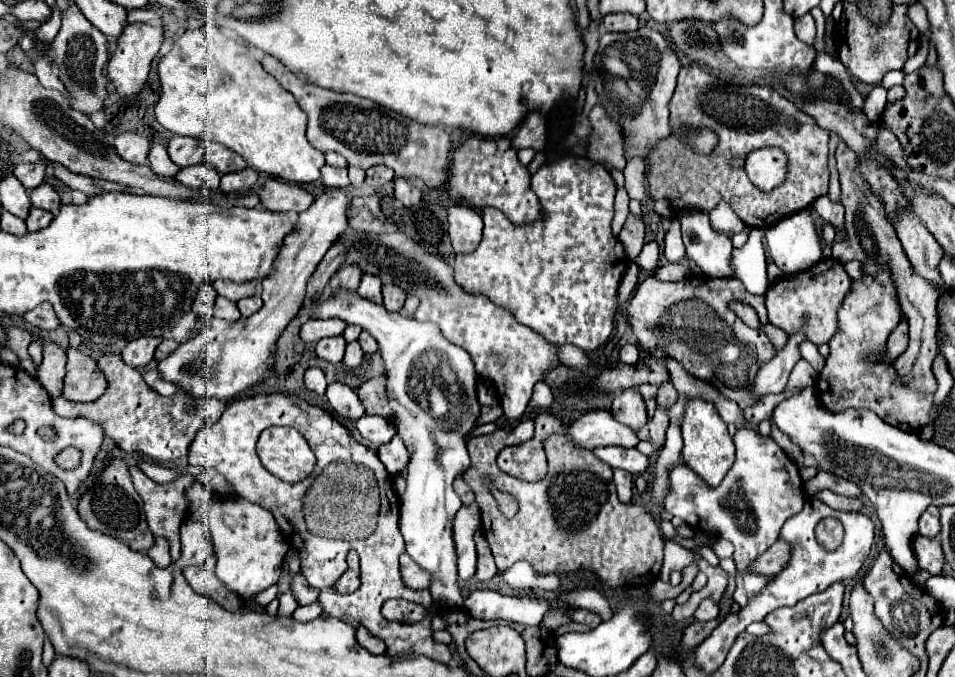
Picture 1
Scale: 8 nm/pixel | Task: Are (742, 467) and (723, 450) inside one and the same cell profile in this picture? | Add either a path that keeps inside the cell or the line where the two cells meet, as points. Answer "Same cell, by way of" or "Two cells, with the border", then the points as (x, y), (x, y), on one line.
Two cells, with the border (681, 461), (691, 467), (699, 477), (702, 477), (705, 483), (710, 484), (712, 488), (717, 488), (734, 463), (736, 453), (735, 439)

